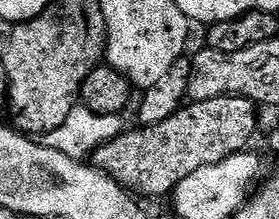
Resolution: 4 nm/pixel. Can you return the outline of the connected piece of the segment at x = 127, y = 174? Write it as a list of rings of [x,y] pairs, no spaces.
[[[220,96],[193,101],[171,113],[165,121],[157,125],[136,127],[136,130],[125,131],[112,141],[98,146],[94,152],[94,165],[103,173],[107,173],[124,189],[133,194],[145,193],[148,197],[167,198],[186,175],[198,171],[198,167],[210,167],[214,163],[222,163],[235,153],[243,153],[249,148],[252,136],[258,132],[258,106],[248,98]]]

